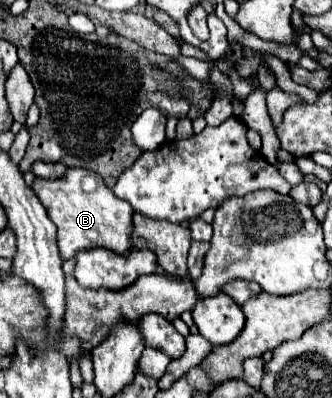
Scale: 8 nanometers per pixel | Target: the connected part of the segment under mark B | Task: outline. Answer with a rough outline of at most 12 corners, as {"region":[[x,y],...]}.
{"region":[[82,168],[32,190],[64,260],[96,246],[128,254],[134,210]]}

